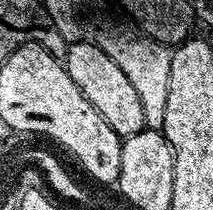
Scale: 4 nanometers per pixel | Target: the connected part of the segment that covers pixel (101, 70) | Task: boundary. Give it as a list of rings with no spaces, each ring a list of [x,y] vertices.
[[[74,41],[69,44],[67,53],[62,58],[62,64],[65,71],[74,79],[74,84],[86,99],[90,99],[94,111],[106,119],[120,138],[126,138],[130,135],[138,135],[138,131],[146,128],[146,114],[142,111],[142,99],[138,99],[138,91],[134,91],[134,83],[126,79],[126,71],[102,51],[92,41]]]

